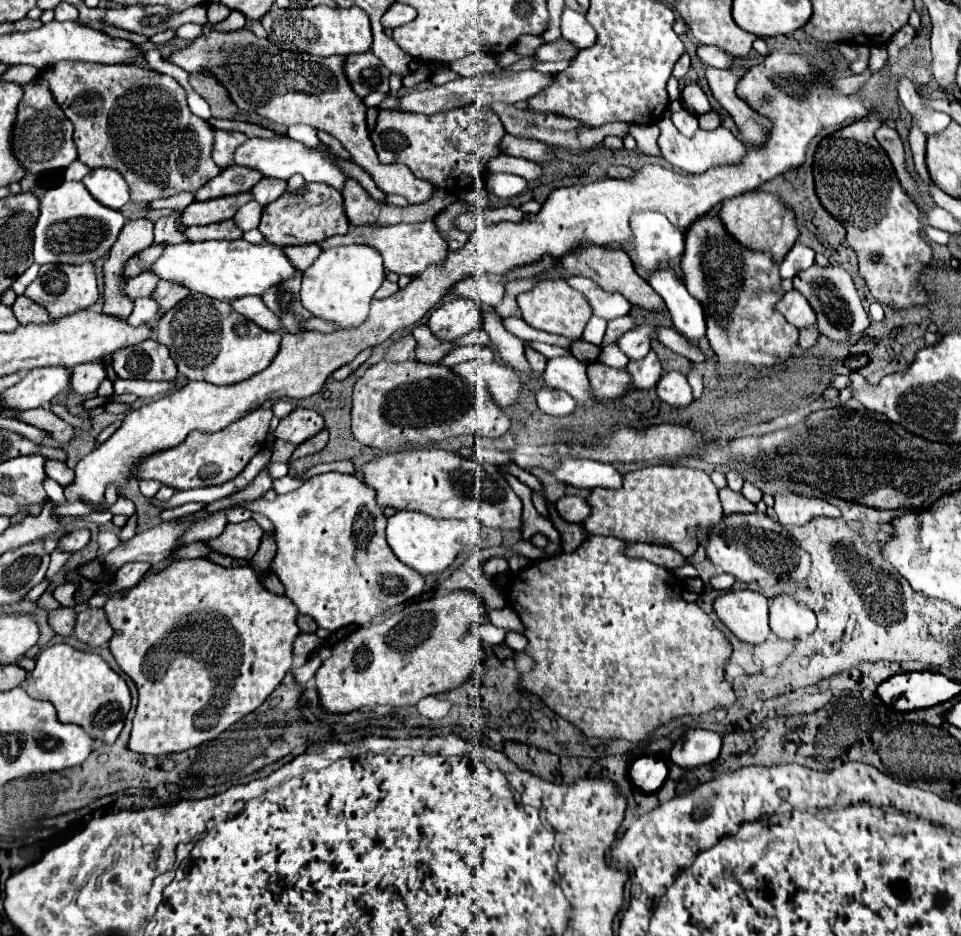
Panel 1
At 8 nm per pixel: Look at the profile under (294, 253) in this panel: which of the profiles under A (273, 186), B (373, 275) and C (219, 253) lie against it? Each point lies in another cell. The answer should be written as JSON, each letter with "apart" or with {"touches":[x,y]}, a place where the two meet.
{"A":"apart","B":{"touches":[312,263]},"C":{"touches":[288,259]}}

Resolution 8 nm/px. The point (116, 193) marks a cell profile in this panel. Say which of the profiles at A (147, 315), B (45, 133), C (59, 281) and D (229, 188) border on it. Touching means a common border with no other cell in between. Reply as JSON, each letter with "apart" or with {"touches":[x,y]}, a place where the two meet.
{"A":"apart","B":"apart","C":"apart","D":"apart"}

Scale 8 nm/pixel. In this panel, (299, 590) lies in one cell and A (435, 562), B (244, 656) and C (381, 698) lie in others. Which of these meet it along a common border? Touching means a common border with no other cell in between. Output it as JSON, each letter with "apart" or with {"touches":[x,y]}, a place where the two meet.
{"A":{"touches":[395,554]},"B":{"touches":[293,603]},"C":{"touches":[374,620]}}

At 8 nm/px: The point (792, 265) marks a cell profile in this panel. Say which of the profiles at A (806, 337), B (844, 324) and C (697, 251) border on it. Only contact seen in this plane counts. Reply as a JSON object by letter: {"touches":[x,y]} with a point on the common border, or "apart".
{"A":"apart","B":{"touches":[801,270]},"C":{"touches":[778,272]}}

